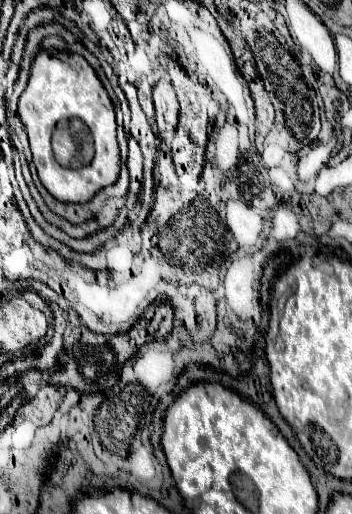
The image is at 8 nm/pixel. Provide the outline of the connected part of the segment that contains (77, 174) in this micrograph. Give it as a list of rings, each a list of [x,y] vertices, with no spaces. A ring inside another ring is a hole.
[[[42,49],[32,59],[28,85],[18,101],[18,117],[28,133],[34,165],[42,185],[52,197],[66,203],[86,203],[96,191],[112,185],[120,173],[120,149],[116,143],[116,117],[114,105],[100,83],[96,71],[78,53],[66,53],[58,49]],[[64,117],[80,117],[94,135],[94,159],[82,169],[62,167],[50,149],[50,139],[56,123]]]

